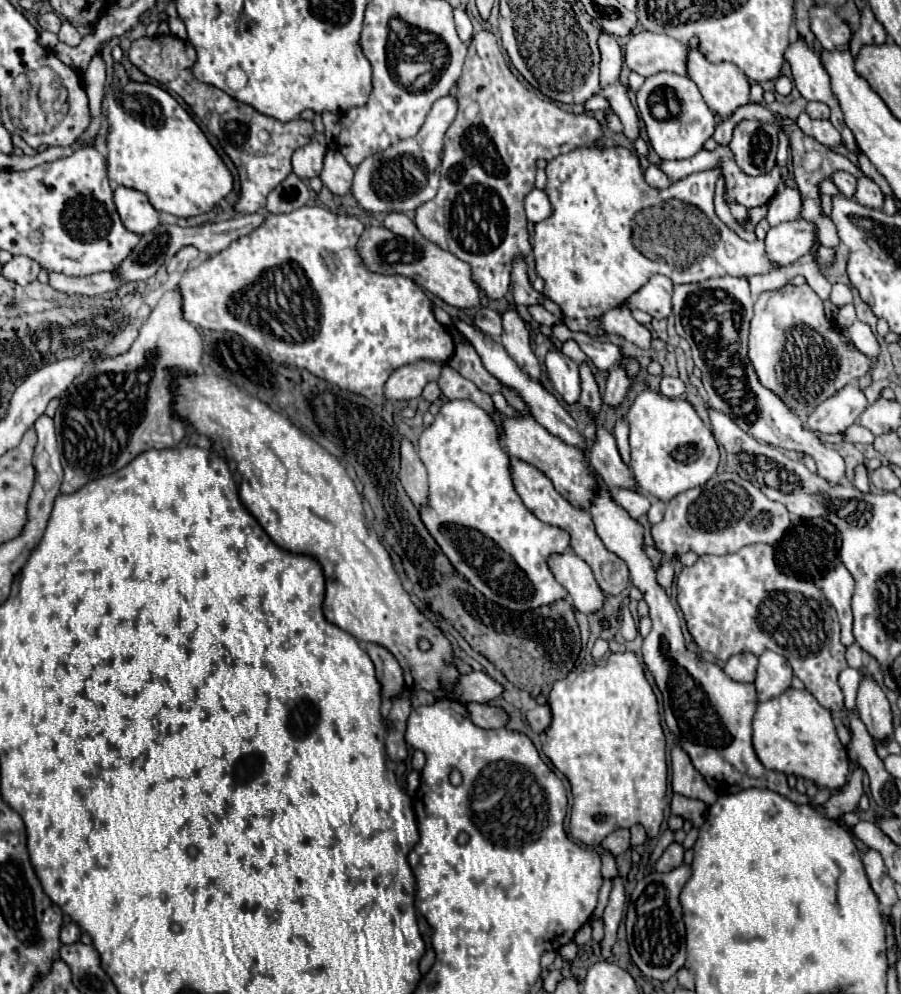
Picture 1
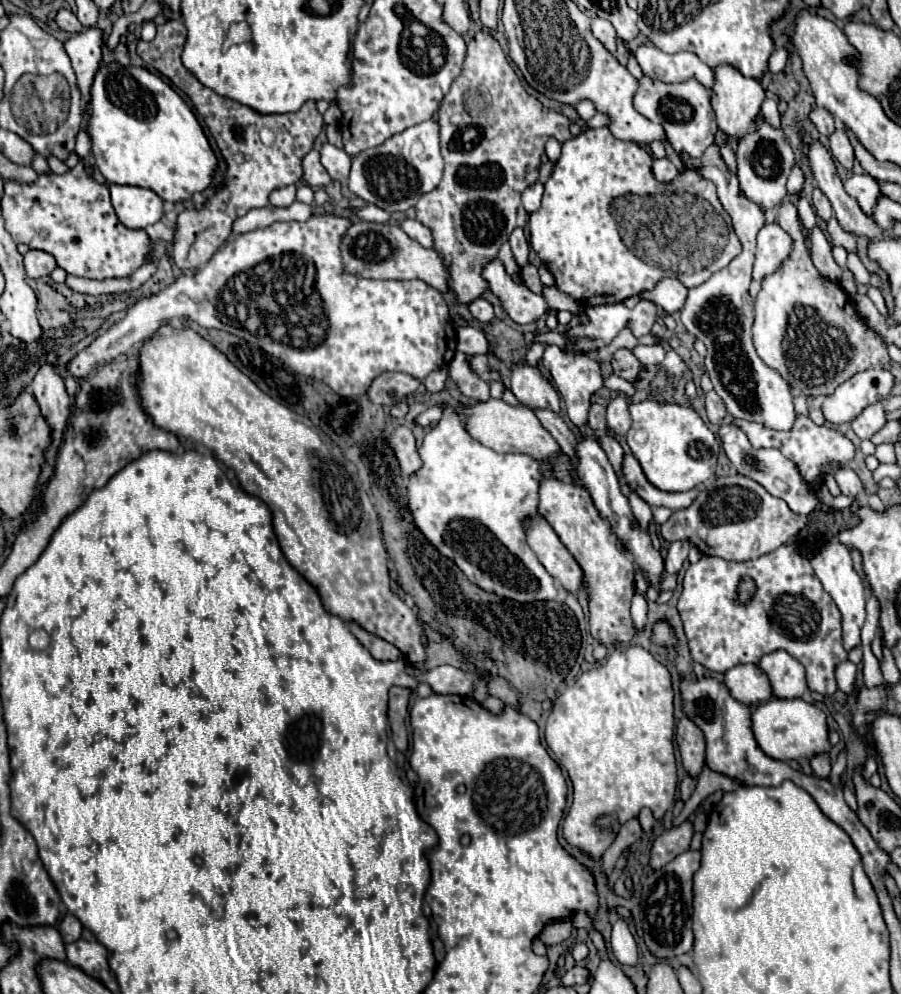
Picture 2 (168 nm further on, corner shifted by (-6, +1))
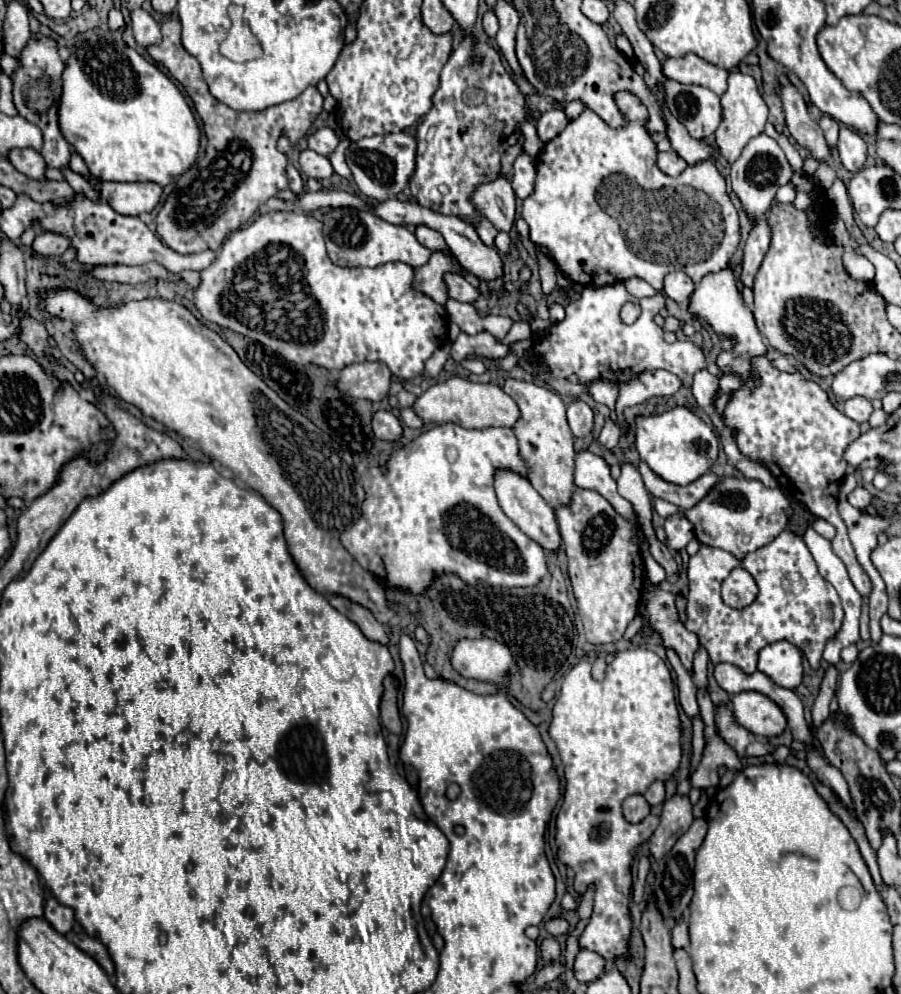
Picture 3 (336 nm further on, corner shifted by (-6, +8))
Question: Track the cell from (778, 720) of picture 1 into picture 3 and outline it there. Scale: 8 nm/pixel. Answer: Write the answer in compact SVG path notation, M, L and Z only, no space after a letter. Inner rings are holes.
M741 691L737 695L731 695L731 705L735 721L755 735L773 737L783 733L787 725L781 709L763 693Z

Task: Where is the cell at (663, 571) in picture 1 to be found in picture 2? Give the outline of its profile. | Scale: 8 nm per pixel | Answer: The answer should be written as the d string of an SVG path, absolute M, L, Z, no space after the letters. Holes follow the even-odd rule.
M673 542L669 546L667 558L665 558L665 570L667 570L667 574L677 574L681 570L687 554L689 554L689 542Z

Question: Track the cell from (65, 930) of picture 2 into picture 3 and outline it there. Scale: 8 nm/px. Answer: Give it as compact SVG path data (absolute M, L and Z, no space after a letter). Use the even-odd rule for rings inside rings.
M49 897L43 905L43 917L59 931L59 933L69 933L71 927L73 927L73 921L75 921L75 913L71 907L65 907L61 905L57 899Z

